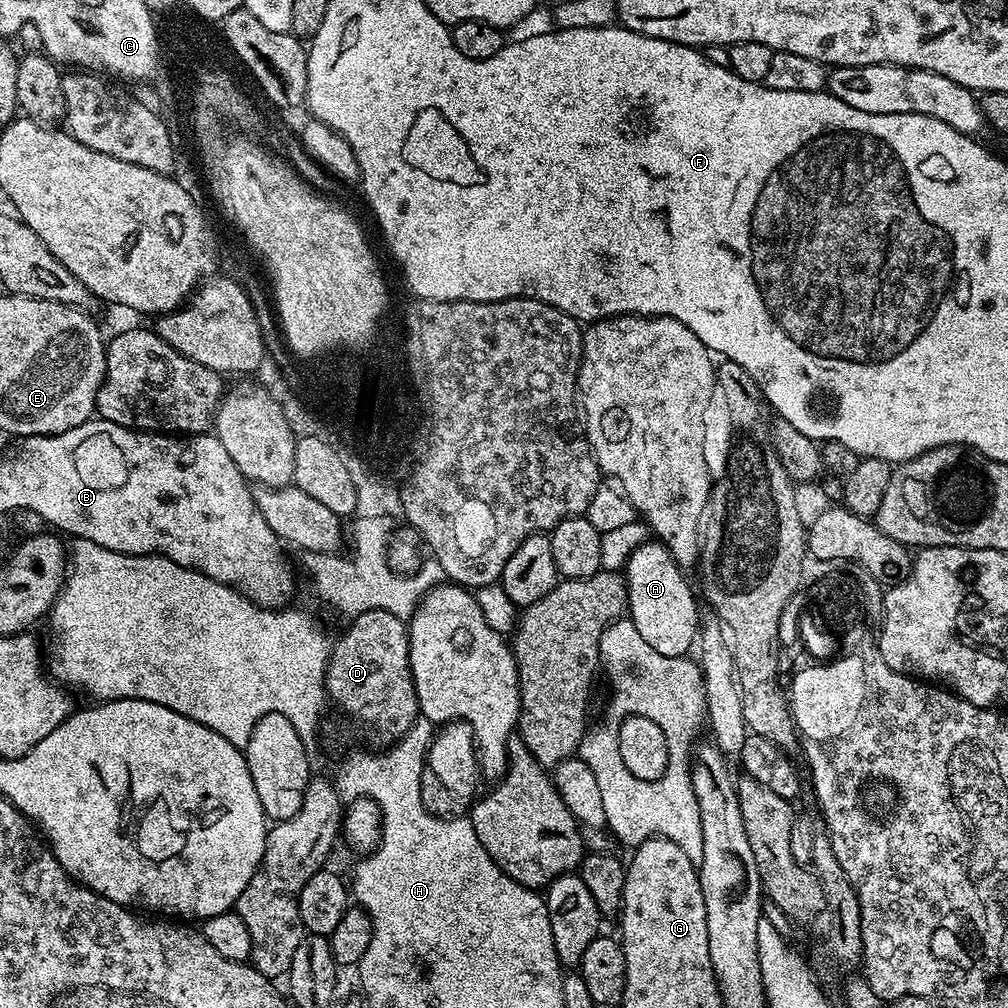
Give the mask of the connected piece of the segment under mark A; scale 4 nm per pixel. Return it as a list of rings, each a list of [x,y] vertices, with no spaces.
[[[659,542],[651,543],[638,545],[628,556],[627,615],[638,634],[642,634],[642,642],[646,642],[646,646],[654,646],[654,650],[663,656],[688,656],[697,643],[702,619],[702,612],[696,609],[698,596],[694,588],[692,593],[692,588],[684,577],[687,575],[670,554],[668,547]]]

